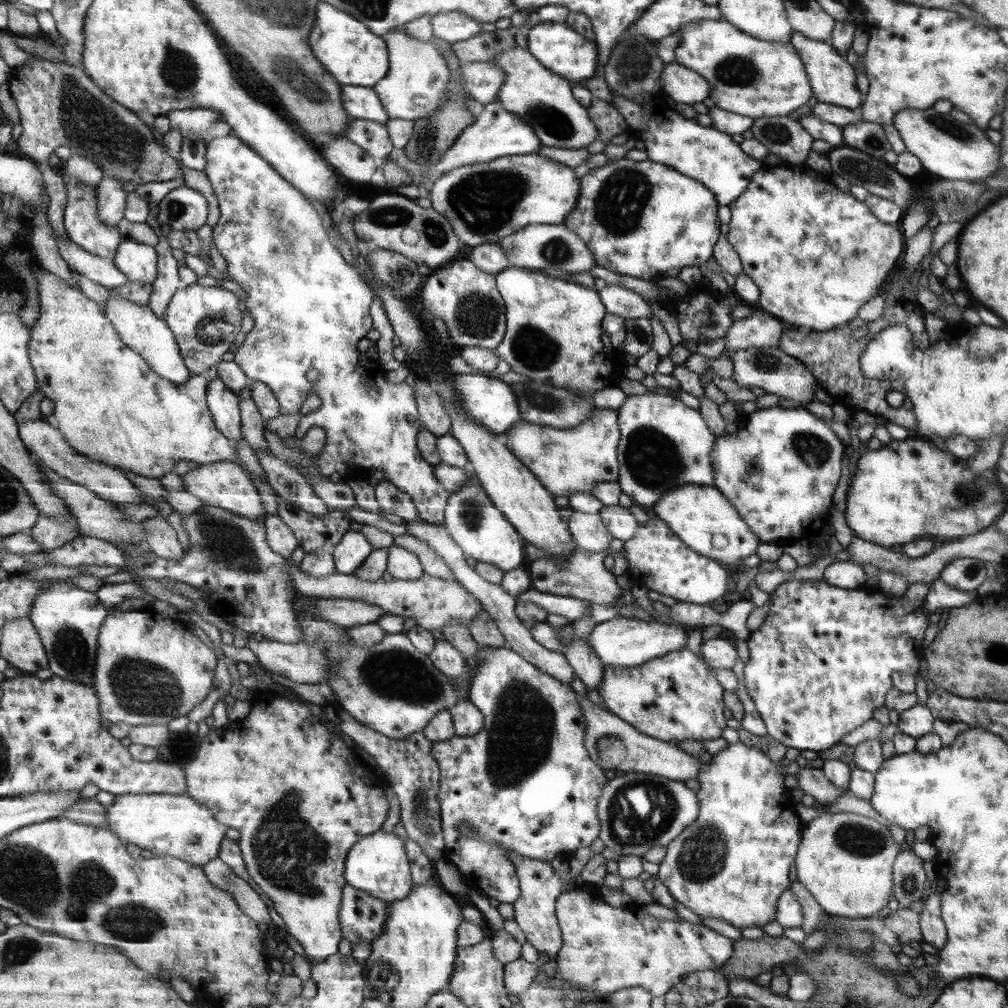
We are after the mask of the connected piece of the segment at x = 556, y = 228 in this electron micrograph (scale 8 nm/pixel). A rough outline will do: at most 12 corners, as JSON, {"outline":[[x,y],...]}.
{"outline":[[531,224],[498,244],[512,267],[591,272],[573,230]]}

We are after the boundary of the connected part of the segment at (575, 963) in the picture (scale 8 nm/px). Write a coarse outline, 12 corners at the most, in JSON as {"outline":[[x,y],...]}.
{"outline":[[580,888],[557,900],[556,977],[585,1005],[664,996],[732,940]]}

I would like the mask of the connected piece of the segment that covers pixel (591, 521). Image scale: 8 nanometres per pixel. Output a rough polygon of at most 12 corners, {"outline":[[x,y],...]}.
{"outline":[[573,511],[578,548],[602,553],[613,540],[599,514]]}

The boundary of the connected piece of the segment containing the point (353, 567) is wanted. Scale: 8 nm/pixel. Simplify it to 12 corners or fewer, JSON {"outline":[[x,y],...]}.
{"outline":[[347,531],[332,553],[338,573],[353,575],[372,544]]}

